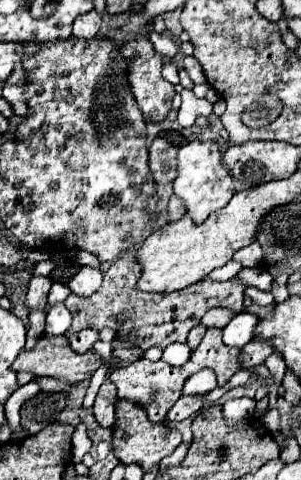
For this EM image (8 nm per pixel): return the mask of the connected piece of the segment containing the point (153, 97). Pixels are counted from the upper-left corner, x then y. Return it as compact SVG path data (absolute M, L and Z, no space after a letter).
M147 36L135 38L127 44L121 46L121 54L129 60L129 68L127 68L127 80L131 84L131 92L135 102L139 104L145 122L163 122L167 118L167 114L171 112L171 102L175 96L175 88L173 84L169 84L167 80L163 80L161 76L161 66L163 66L163 56L153 48L151 40Z

